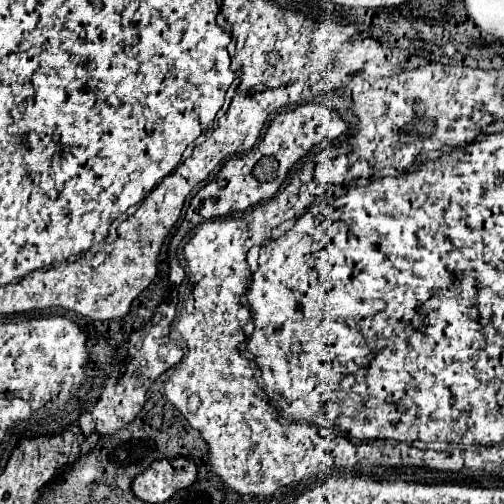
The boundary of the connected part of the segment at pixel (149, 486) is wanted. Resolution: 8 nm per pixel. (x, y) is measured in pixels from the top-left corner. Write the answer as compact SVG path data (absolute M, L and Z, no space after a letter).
M168 459L154 461L150 469L138 475L132 483L132 491L138 499L146 503L166 503L176 493L192 487L196 483L198 469L190 461L186 467L176 469Z

